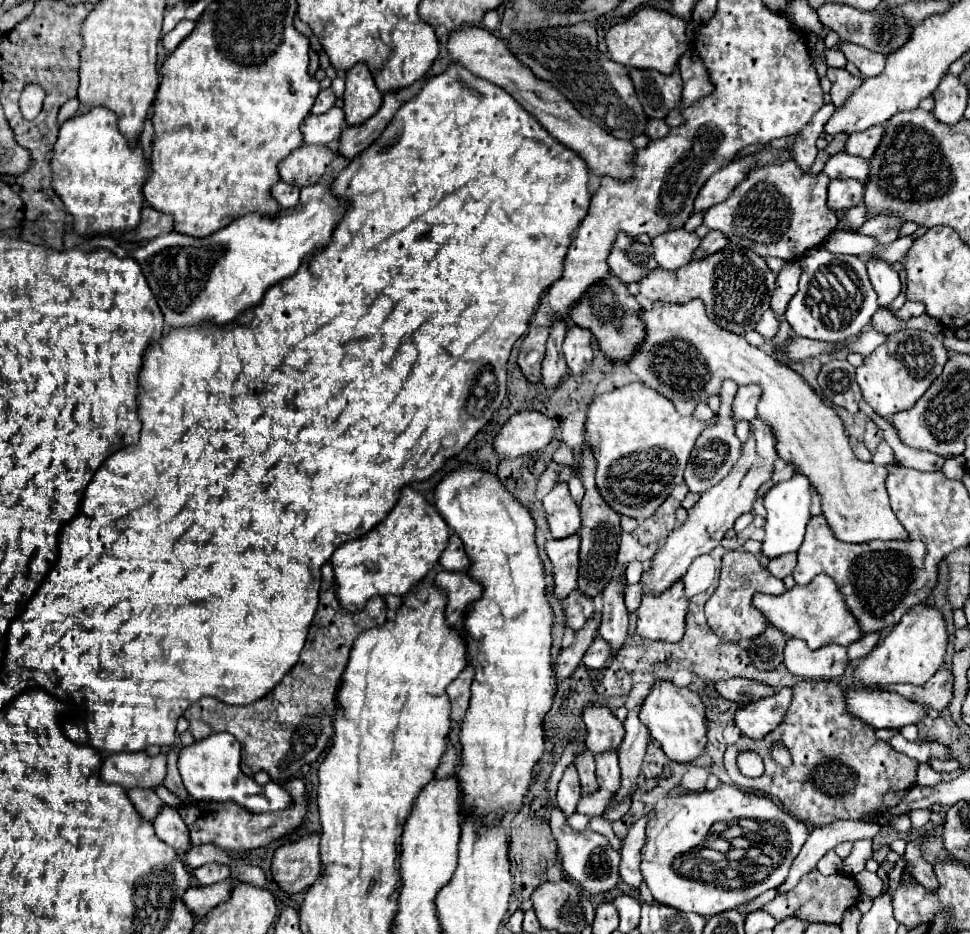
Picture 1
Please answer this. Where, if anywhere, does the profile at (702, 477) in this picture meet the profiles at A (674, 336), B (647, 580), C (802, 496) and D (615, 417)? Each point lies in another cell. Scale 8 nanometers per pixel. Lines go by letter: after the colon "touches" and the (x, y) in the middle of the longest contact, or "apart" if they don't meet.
A: touches (726, 379)
B: touches (727, 472)
C: apart
D: touches (693, 446)

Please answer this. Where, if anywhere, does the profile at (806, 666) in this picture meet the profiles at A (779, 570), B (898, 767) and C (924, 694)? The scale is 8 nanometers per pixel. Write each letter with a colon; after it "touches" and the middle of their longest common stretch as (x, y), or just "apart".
A: apart
B: touches (816, 679)
C: apart

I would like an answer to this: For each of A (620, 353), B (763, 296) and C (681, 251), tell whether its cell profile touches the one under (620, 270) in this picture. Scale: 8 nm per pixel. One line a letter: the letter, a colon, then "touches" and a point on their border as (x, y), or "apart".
A: touches (618, 278)
B: touches (647, 274)
C: touches (653, 253)

